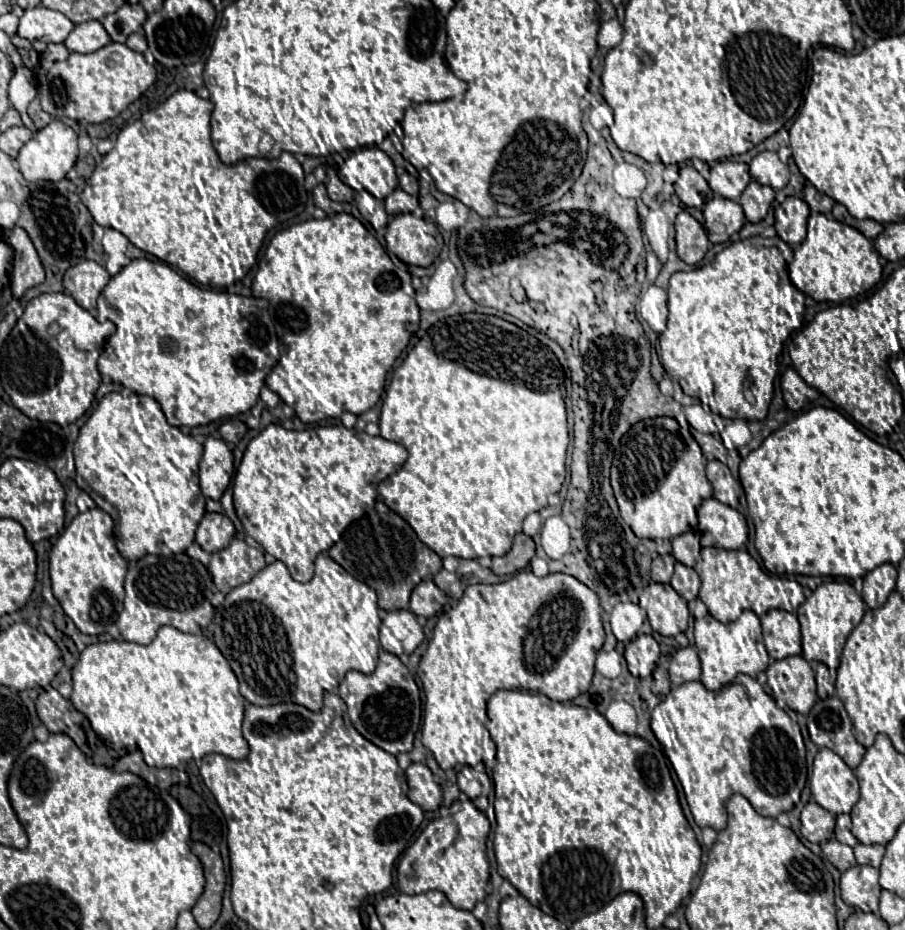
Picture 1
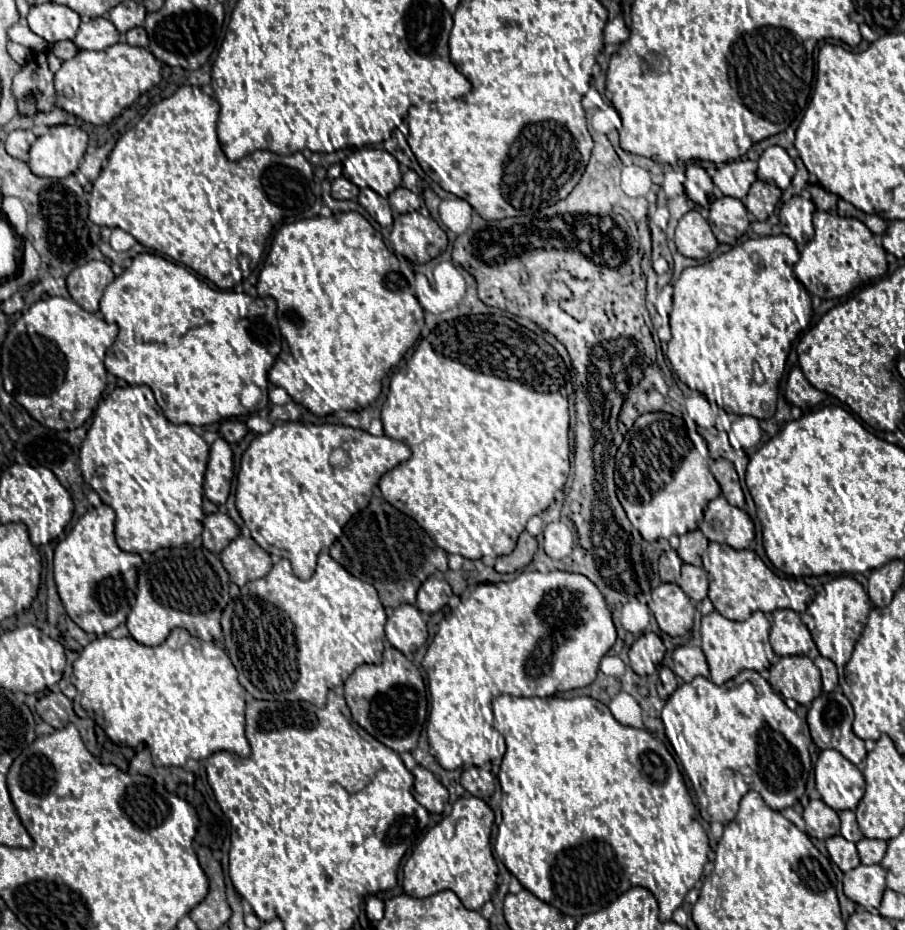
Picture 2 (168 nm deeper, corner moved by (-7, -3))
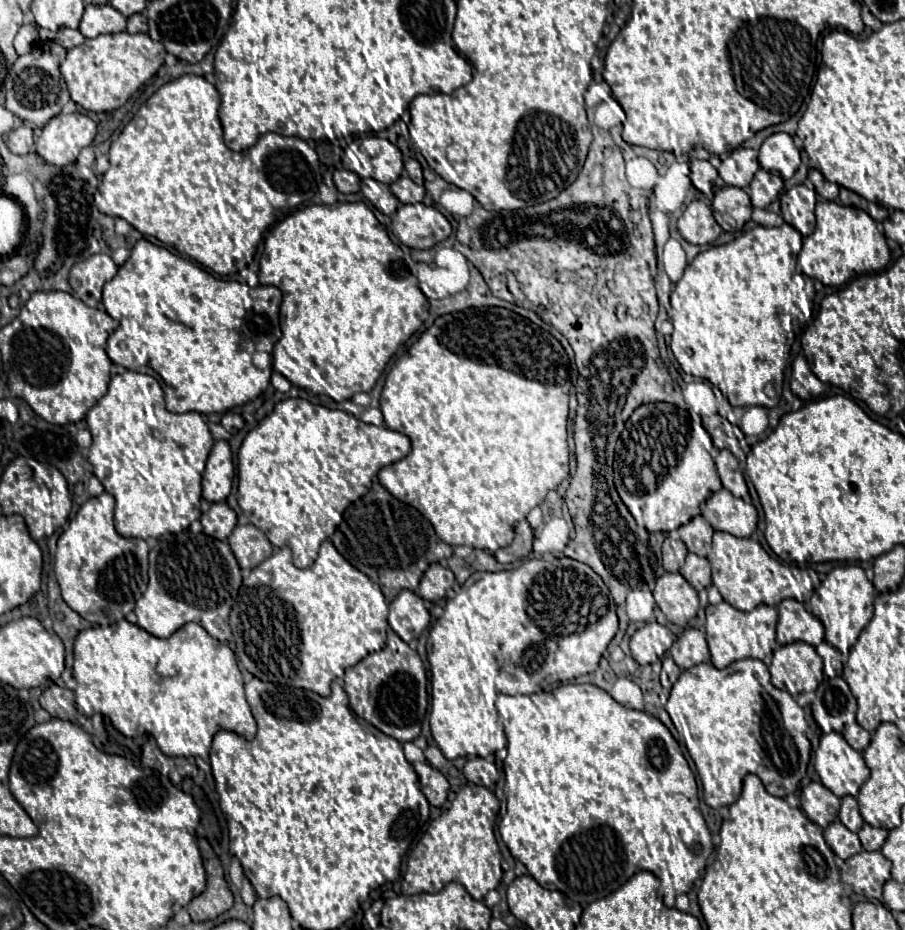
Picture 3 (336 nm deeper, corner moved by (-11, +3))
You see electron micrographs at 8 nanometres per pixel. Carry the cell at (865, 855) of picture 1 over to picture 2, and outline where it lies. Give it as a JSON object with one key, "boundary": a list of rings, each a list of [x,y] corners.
{"boundary":[[[862,838],[860,842],[856,842],[856,848],[858,848],[862,864],[878,864],[886,854],[886,842],[884,840]]]}

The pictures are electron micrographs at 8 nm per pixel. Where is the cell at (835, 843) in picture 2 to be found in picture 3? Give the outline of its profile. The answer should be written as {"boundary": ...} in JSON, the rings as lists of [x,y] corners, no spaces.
{"boundary":[[[840,822],[830,824],[824,830],[824,838],[830,842],[832,850],[836,852],[836,856],[840,856],[842,860],[862,852],[862,844],[858,840],[858,836],[854,832],[850,832],[846,826],[842,826]]]}

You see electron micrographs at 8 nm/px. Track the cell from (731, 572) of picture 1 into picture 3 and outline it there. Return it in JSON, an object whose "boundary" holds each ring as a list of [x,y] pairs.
{"boundary":[[[726,532],[714,534],[708,560],[712,564],[712,584],[718,588],[718,592],[730,606],[742,612],[750,612],[760,604],[778,606],[787,598],[804,602],[821,584],[816,572],[811,568],[778,562],[758,542],[750,538],[736,538]]]}

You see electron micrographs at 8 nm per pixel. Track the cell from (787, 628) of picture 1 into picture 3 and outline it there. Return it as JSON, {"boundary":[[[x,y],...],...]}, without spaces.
{"boundary":[[[790,598],[778,604],[776,638],[780,644],[806,642],[810,646],[818,646],[824,642],[824,628],[816,616],[806,612],[804,604]]]}

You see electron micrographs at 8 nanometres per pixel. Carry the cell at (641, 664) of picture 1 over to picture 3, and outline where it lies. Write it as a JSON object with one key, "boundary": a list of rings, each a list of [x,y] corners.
{"boundary":[[[648,622],[630,638],[630,650],[638,664],[654,664],[662,660],[664,652],[672,646],[672,632],[658,622]]]}

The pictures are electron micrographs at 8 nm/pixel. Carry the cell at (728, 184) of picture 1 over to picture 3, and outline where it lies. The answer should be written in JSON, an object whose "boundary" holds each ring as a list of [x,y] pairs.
{"boundary":[[[738,148],[722,158],[718,174],[728,186],[746,190],[750,186],[750,180],[758,172],[758,168],[760,168],[758,152],[748,148]]]}

